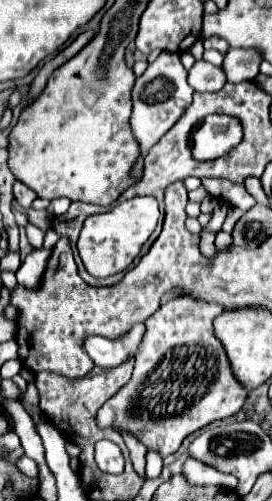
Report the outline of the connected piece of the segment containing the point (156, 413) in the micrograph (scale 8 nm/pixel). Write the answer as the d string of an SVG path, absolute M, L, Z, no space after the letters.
M183 296L167 302L155 314L151 314L145 322L145 334L135 354L133 376L97 410L97 426L113 428L117 432L131 432L147 450L155 450L161 458L167 458L179 450L181 442L189 434L215 420L237 414L247 398L247 392L241 388L241 384L237 384L237 380L233 380L229 362L225 360L225 350L213 336L213 318L221 312L223 308L217 308L217 304L199 304L197 300Z

